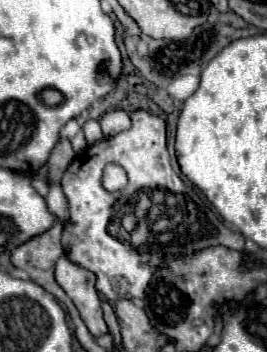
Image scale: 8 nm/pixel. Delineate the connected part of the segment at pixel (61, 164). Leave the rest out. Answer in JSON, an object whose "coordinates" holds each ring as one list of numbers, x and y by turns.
{"coordinates":[[60,140,54,146,54,150,52,150,50,158,48,158,48,178,52,182,62,180,62,174,66,172,66,168,70,166,70,162,74,158,76,158,76,154,74,154,74,150,70,146,70,140]]}

